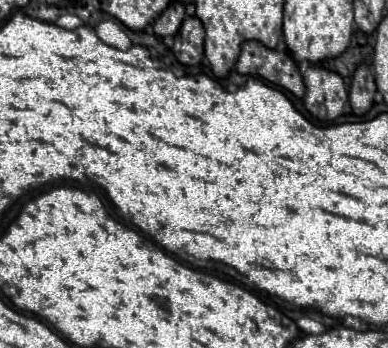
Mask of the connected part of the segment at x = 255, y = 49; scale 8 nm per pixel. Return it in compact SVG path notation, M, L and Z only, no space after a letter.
M245 42L241 58L237 60L237 72L259 76L279 88L289 90L297 98L305 96L303 78L289 52L269 50L259 42Z

